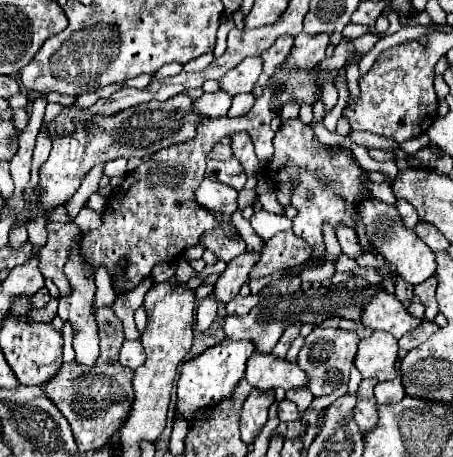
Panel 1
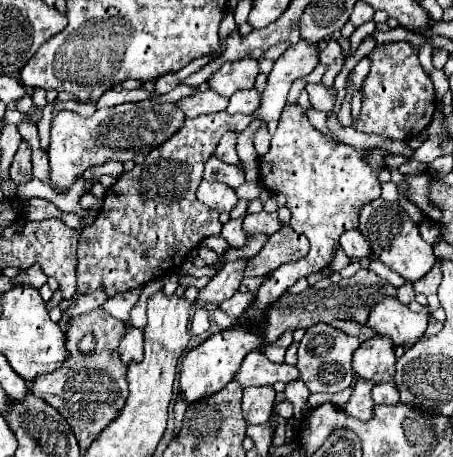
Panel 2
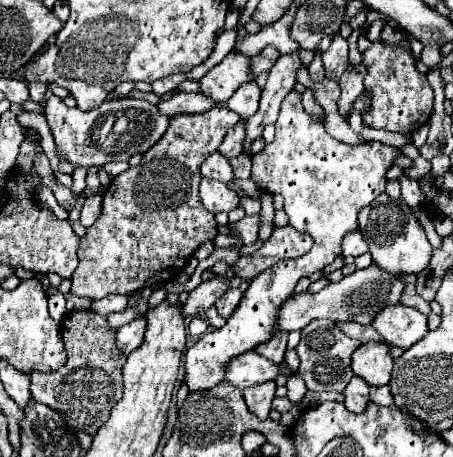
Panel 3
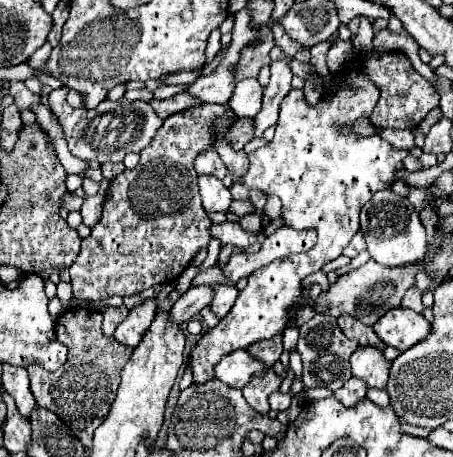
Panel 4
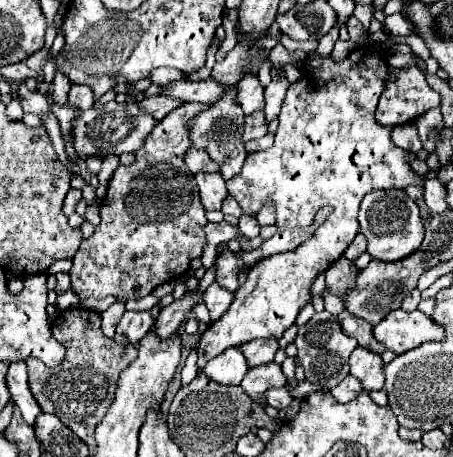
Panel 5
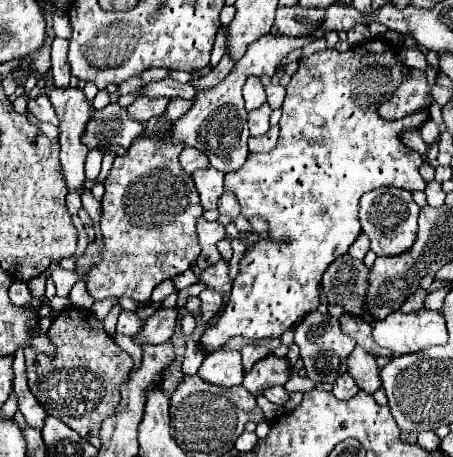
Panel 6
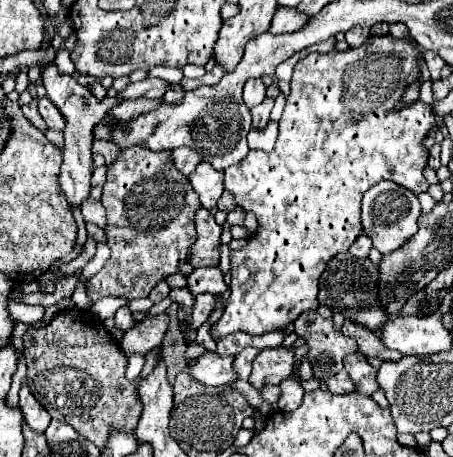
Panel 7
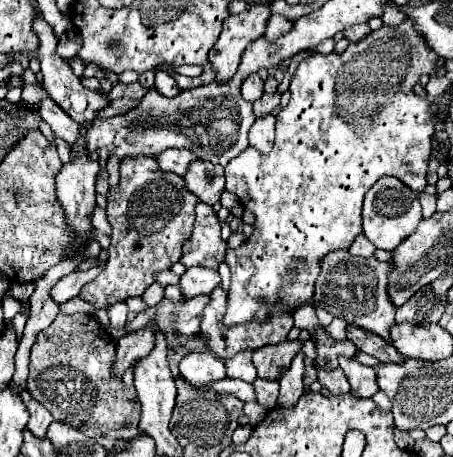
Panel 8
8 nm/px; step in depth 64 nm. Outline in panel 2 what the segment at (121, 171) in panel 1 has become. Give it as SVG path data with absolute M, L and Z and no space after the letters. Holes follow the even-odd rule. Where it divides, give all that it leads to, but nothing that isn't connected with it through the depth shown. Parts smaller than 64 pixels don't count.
M106 162L101 166L96 166L96 168L90 168L90 172L88 172L88 174L84 174L84 178L86 178L86 180L90 180L90 176L100 178L100 176L104 174L117 178L122 174L122 172L124 172L123 166L124 164L122 164L122 162Z

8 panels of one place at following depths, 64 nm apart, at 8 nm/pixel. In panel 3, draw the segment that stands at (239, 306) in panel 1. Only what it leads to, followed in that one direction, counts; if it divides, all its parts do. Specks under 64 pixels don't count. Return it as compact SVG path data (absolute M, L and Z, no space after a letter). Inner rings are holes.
M232 288L232 290L228 290L228 292L224 294L224 298L220 298L220 302L214 304L214 306L218 308L220 316L230 318L232 312L234 312L234 308L238 308L240 300L242 300L242 292L240 292L240 288Z

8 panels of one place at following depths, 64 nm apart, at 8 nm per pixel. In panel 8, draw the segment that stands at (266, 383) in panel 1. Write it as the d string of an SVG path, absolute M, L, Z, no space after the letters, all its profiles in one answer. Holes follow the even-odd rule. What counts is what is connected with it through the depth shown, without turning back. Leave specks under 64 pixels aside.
M190 352L180 362L180 374L196 386L226 378L226 362L212 352Z

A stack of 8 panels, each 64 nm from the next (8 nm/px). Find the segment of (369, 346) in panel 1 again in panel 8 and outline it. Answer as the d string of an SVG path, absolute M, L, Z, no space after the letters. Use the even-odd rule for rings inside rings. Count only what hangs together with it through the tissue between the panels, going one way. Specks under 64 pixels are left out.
M340 358L340 368L348 376L348 382L352 386L352 394L358 398L370 398L378 392L376 384L376 370L370 366L360 364L356 358Z

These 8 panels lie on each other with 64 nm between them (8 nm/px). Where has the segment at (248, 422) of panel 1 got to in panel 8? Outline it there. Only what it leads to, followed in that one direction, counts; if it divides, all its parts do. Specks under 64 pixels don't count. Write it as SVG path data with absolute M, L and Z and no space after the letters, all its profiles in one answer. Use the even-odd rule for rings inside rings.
M292 340L292 342L282 342L276 346L266 346L253 351L252 361L256 366L258 378L264 380L278 380L278 374L290 368L292 358L300 352L302 342Z

